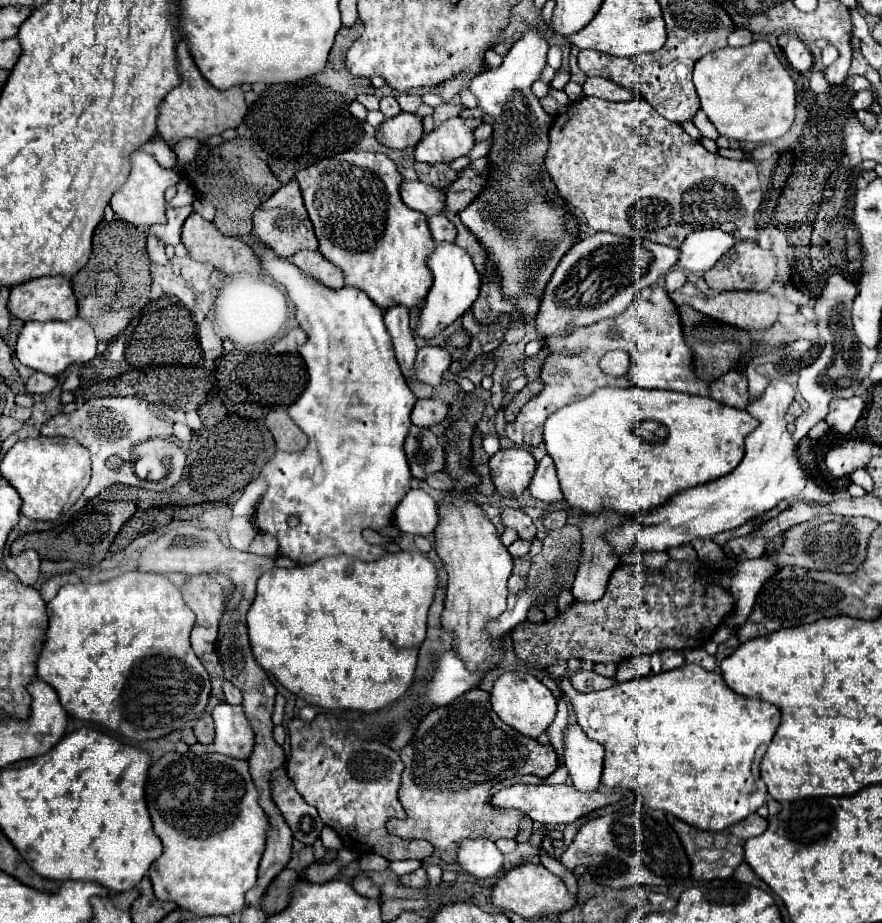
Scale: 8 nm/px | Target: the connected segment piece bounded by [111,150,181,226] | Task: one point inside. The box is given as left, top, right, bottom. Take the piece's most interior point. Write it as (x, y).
(139, 201)

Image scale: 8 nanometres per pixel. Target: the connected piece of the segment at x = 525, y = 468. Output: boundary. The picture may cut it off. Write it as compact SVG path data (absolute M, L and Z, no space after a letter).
M525 448L499 450L491 460L491 480L501 496L517 498L531 482L537 468L535 458Z

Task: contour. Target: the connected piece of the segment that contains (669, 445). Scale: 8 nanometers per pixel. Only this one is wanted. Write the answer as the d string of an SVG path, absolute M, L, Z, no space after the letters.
M599 388L591 396L551 414L545 422L543 440L547 454L557 466L561 492L571 512L599 514L614 511L621 516L631 516L661 506L679 490L729 474L741 462L743 440L755 426L759 426L759 420L745 410L725 406L707 396L673 390Z

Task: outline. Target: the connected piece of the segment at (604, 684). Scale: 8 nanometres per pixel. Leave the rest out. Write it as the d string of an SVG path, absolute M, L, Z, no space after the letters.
M579 670L571 676L571 686L577 690L577 692L593 692L610 688L615 683L614 678L607 678L605 676L599 676L597 672L585 672L585 670Z

